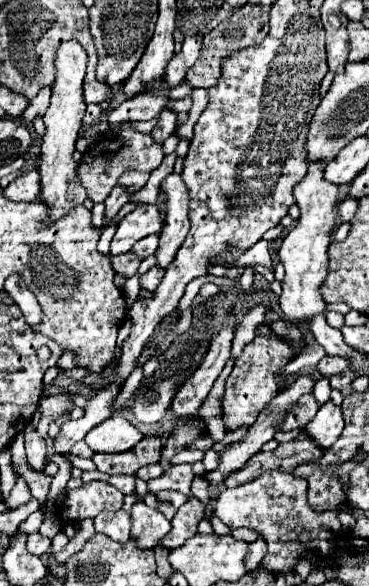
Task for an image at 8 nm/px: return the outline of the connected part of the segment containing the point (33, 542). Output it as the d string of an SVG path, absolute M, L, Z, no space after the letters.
M32 533L30 537L28 537L28 551L30 553L34 553L34 555L44 555L48 549L50 549L50 539L48 537L42 537L40 533Z

